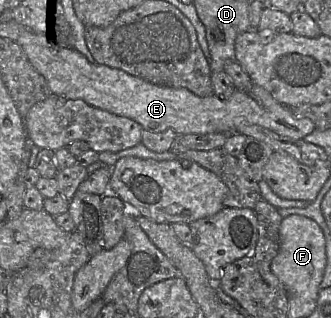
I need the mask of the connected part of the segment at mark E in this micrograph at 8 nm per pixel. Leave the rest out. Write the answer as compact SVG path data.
M25 30L16 40L31 65L46 79L51 93L65 99L81 99L99 109L130 118L143 129L162 132L167 129L182 134L236 133L243 125L260 125L280 135L301 140L311 134L315 124L298 118L290 108L278 102L268 91L253 83L248 90L237 90L226 99L215 94L200 97L186 88L160 86L121 69L91 63L72 47L63 47L44 33Z

